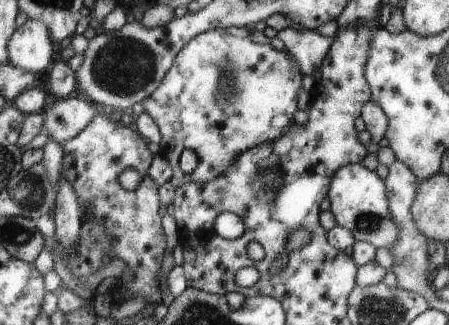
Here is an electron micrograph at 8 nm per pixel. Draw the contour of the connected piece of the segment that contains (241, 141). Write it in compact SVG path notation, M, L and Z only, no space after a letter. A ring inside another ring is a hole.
M230 26L196 34L176 55L158 89L141 101L144 111L160 128L159 153L172 166L170 183L175 188L186 183L208 183L216 179L238 159L244 149L280 139L295 124L294 114L298 110L298 93L303 77L300 67L286 50L278 51L270 44L254 43L254 30L254 26ZM184 149L192 149L197 155L198 164L192 173L180 169L179 157Z

